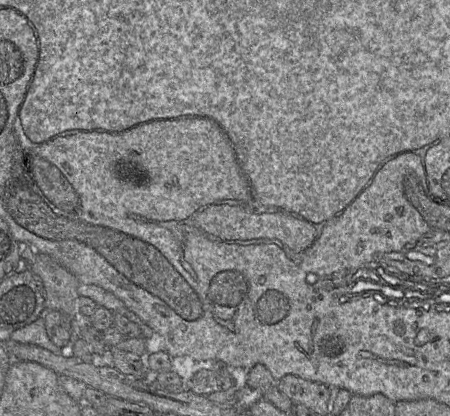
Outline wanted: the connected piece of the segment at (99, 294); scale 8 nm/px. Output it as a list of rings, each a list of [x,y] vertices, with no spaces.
[[[82,284],[78,286],[79,296],[92,299],[99,307],[104,307],[111,312],[120,313],[127,317],[130,321],[137,324],[141,330],[142,337],[150,338],[154,331],[144,323],[134,312],[129,310],[124,303],[112,293],[94,284]]]

